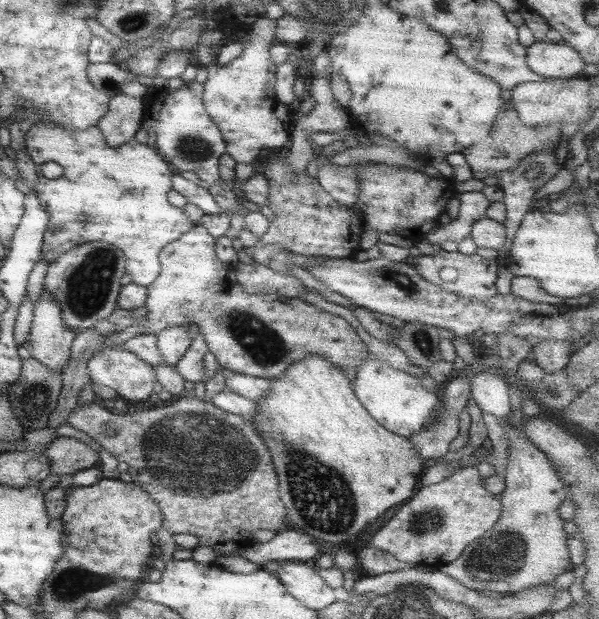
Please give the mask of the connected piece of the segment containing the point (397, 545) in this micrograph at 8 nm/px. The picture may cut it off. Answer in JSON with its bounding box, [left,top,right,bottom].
[363,466,501,566]

